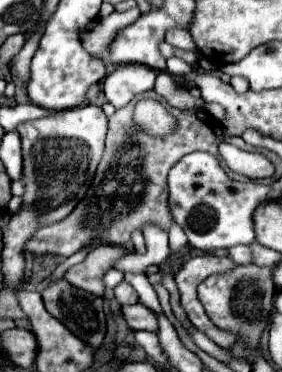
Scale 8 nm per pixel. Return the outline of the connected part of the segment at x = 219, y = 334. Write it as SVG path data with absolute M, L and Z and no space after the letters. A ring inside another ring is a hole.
M202 254L202 256L190 258L188 262L184 262L184 266L178 270L178 274L174 278L176 286L180 290L180 304L186 310L190 322L222 348L232 348L238 342L238 338L228 330L220 330L218 326L212 324L210 318L206 318L204 306L200 304L200 300L196 296L196 288L208 276L224 274L234 268L236 268L236 262L232 258L218 258L212 254Z

